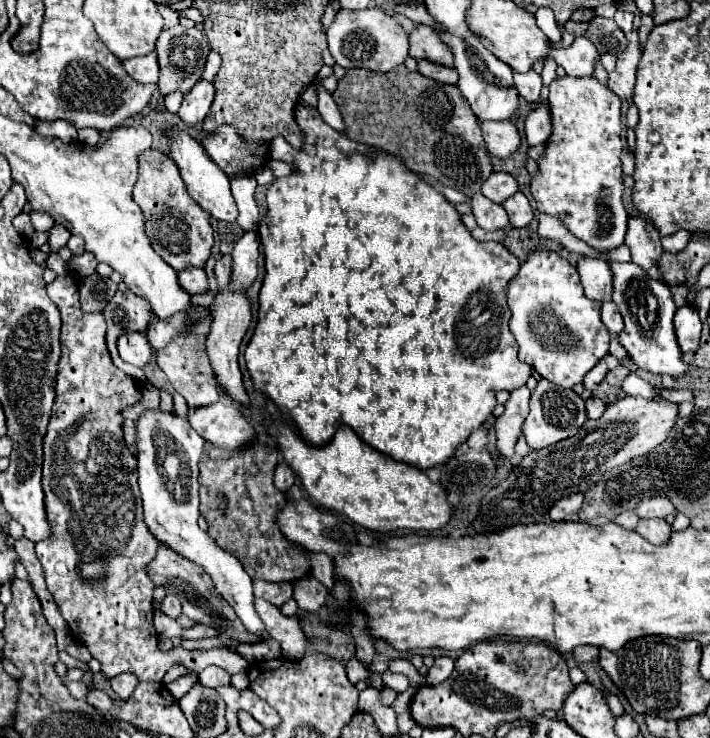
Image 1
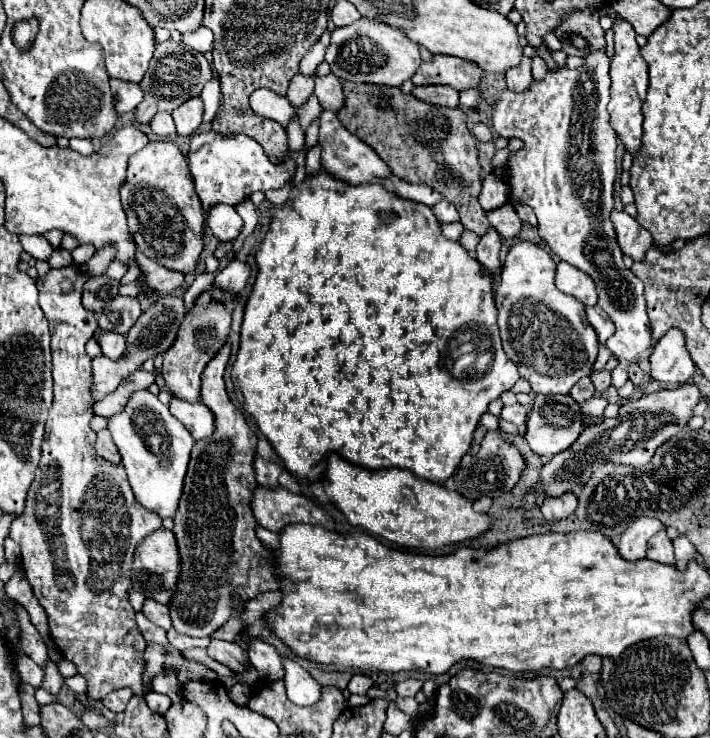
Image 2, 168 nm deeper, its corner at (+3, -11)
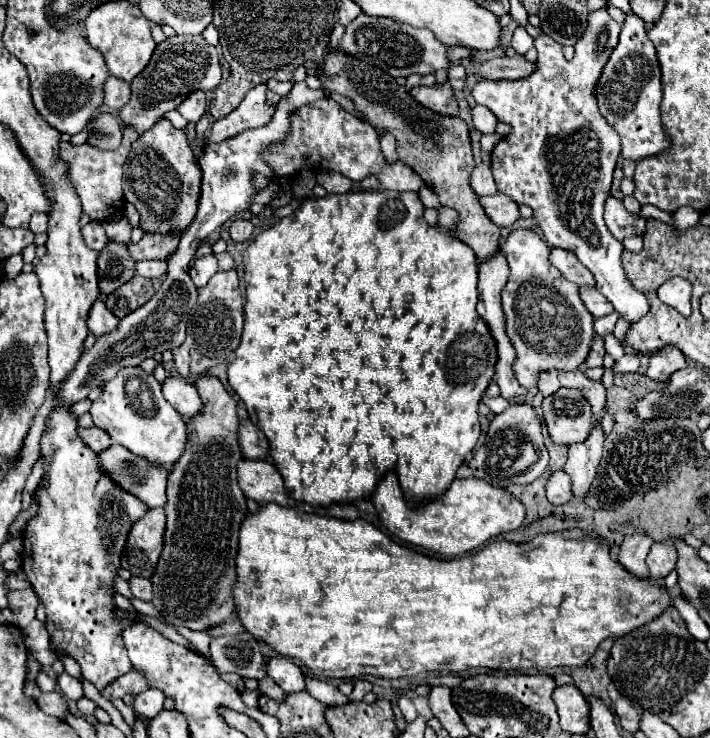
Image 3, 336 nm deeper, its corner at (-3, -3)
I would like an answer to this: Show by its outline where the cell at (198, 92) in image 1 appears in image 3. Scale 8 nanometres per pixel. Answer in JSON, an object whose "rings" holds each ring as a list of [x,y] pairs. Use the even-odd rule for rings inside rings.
{"rings":[[[192,92],[192,96],[188,96],[184,100],[184,104],[180,104],[180,108],[176,108],[188,122],[198,122],[204,112],[206,112],[206,106],[208,106],[208,100],[206,100],[206,94],[204,92]]]}

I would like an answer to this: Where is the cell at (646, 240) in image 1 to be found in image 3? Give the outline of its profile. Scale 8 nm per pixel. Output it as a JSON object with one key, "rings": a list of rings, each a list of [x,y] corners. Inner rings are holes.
{"rings":[[[608,196],[606,204],[604,204],[604,222],[616,240],[624,240],[634,234],[644,234],[644,228],[646,228],[644,218],[632,216],[624,208],[624,204],[612,196]]]}

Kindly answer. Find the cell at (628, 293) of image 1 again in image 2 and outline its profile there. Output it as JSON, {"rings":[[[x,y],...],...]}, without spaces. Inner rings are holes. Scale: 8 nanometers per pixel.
{"rings":[[[592,52],[590,56],[584,58],[586,64],[578,70],[570,70],[570,68],[560,68],[558,72],[548,72],[544,80],[534,80],[532,88],[524,94],[514,94],[510,90],[506,90],[504,94],[500,94],[500,100],[492,106],[492,120],[494,120],[494,130],[498,136],[508,136],[508,138],[520,138],[524,142],[524,148],[516,154],[510,156],[510,164],[508,164],[508,186],[510,186],[510,202],[514,200],[520,200],[524,204],[528,204],[536,218],[538,218],[538,232],[542,236],[542,240],[568,264],[576,266],[578,270],[586,272],[594,282],[596,282],[596,288],[598,288],[598,306],[612,318],[614,326],[616,326],[616,332],[614,336],[608,338],[606,346],[610,350],[612,356],[616,356],[618,360],[622,362],[628,362],[628,364],[638,364],[642,360],[650,360],[650,354],[654,352],[654,340],[652,340],[652,334],[650,334],[650,318],[648,318],[648,312],[646,312],[646,298],[644,298],[644,284],[642,280],[638,280],[632,270],[628,270],[622,262],[622,250],[618,246],[618,240],[616,240],[616,232],[614,232],[614,224],[610,220],[610,212],[614,210],[614,182],[616,182],[616,132],[610,124],[610,114],[606,110],[608,106],[608,100],[610,100],[610,60],[606,56],[606,52]]]}

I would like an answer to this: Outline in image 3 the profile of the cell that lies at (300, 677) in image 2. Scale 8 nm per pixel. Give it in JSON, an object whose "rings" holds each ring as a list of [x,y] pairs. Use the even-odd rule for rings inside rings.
{"rings":[[[306,678],[308,684],[308,692],[320,700],[326,706],[342,706],[348,704],[348,696],[344,696],[334,684],[330,682],[320,682],[318,678]]]}

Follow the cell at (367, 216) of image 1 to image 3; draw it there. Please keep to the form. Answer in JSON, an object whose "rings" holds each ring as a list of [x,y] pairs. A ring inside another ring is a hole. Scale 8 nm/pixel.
{"rings":[[[348,192],[328,194],[324,198],[308,198],[300,210],[282,218],[276,226],[264,230],[248,246],[242,256],[246,306],[244,332],[236,350],[236,358],[228,364],[228,382],[244,402],[250,420],[262,430],[270,444],[270,458],[278,468],[290,496],[312,508],[350,504],[372,496],[378,480],[386,472],[396,472],[408,506],[438,498],[452,484],[456,470],[474,450],[480,436],[476,418],[478,402],[494,376],[496,344],[488,326],[476,314],[478,302],[478,262],[472,248],[456,240],[452,234],[426,224],[422,218],[424,206],[416,192]]]}

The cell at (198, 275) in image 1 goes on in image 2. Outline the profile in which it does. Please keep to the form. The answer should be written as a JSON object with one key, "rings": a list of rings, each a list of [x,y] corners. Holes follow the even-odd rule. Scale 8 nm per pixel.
{"rings":[[[136,248],[136,258],[142,270],[146,272],[146,280],[148,284],[158,290],[160,294],[174,294],[182,284],[184,284],[184,274],[180,272],[174,272],[174,270],[168,270],[160,264],[154,264],[152,260],[148,260],[140,249]]]}

